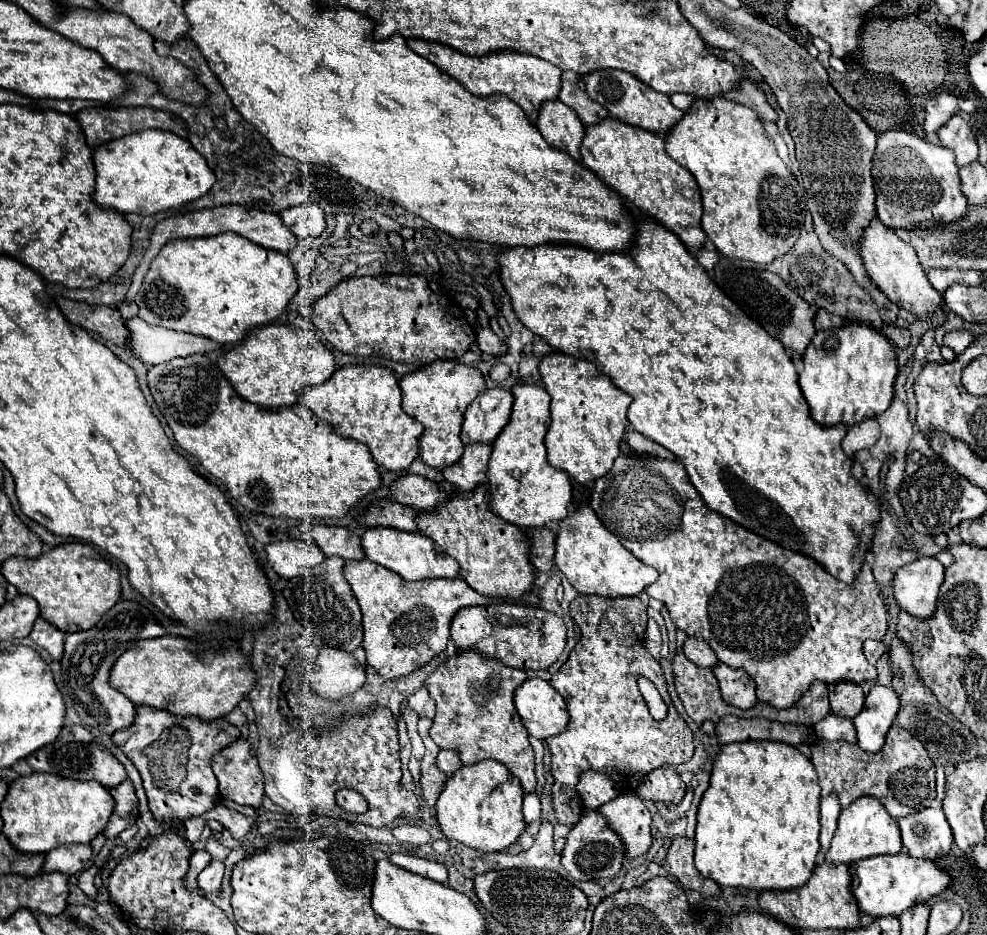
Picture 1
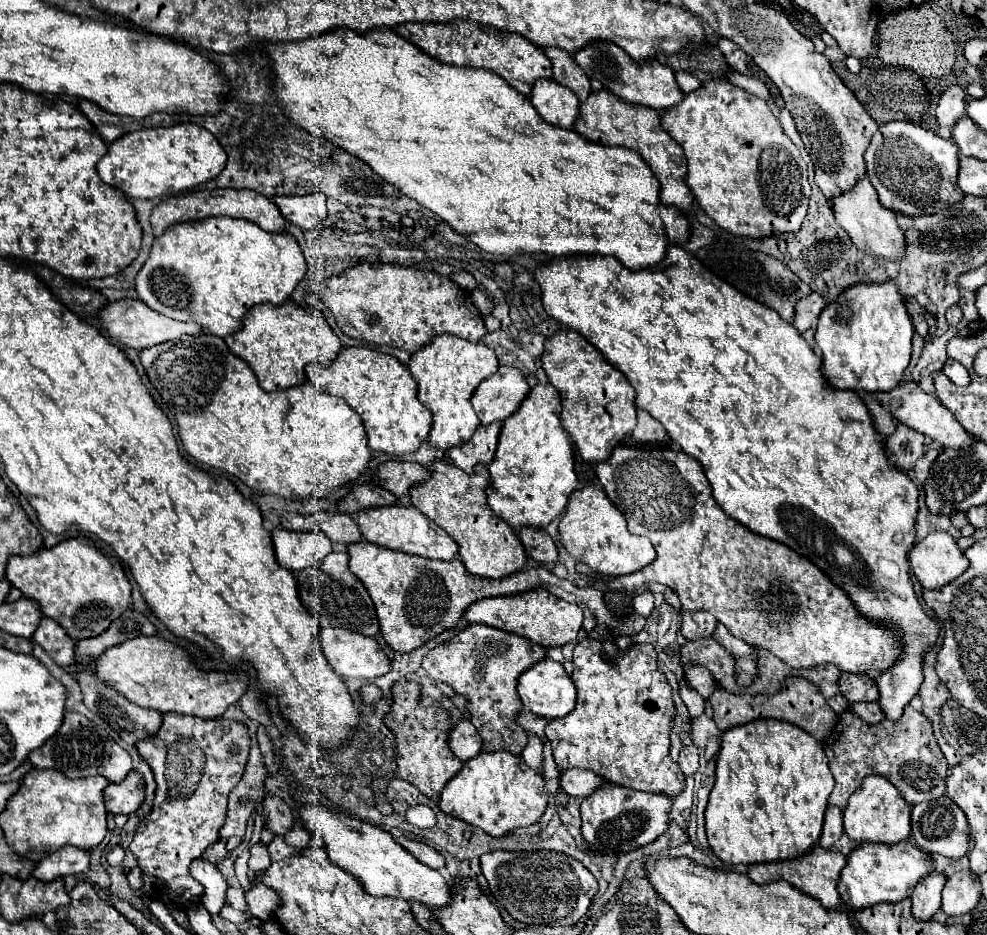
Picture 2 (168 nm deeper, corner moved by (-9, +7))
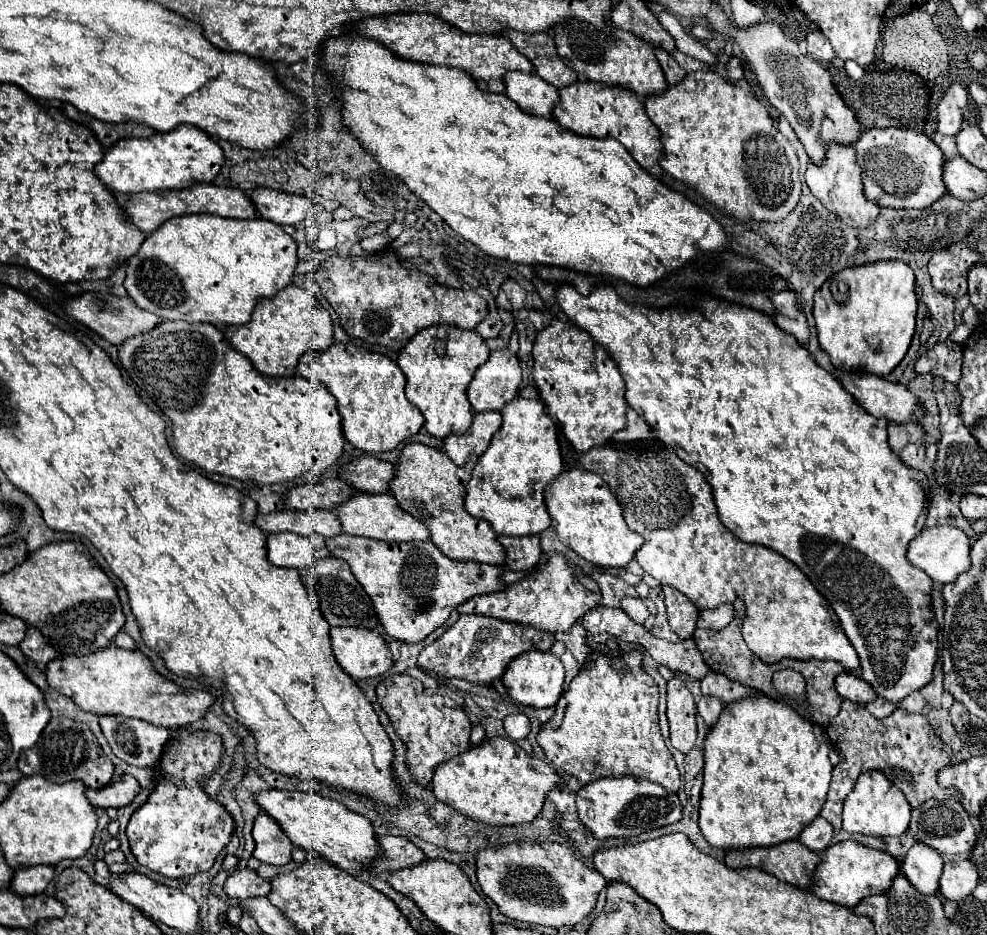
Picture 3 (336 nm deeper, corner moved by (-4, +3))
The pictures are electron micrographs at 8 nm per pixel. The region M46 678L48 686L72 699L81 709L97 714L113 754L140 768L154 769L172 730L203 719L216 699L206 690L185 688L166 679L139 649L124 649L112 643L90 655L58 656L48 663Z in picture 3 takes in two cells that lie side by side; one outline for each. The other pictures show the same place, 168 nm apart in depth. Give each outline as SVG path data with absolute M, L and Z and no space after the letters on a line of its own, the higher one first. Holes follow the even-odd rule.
M112 643L90 655L58 656L48 663L46 678L48 686L85 711L97 716L125 715L169 730L181 730L200 721L216 699L206 690L185 688L166 679L139 649L124 649Z
M100 714L98 720L101 731L111 746L113 754L119 757L120 761L140 768L154 769L154 765L159 762L159 757L163 754L163 748L170 740L170 733L172 732L166 727L158 727L152 723L146 723L141 719L126 717L125 715Z

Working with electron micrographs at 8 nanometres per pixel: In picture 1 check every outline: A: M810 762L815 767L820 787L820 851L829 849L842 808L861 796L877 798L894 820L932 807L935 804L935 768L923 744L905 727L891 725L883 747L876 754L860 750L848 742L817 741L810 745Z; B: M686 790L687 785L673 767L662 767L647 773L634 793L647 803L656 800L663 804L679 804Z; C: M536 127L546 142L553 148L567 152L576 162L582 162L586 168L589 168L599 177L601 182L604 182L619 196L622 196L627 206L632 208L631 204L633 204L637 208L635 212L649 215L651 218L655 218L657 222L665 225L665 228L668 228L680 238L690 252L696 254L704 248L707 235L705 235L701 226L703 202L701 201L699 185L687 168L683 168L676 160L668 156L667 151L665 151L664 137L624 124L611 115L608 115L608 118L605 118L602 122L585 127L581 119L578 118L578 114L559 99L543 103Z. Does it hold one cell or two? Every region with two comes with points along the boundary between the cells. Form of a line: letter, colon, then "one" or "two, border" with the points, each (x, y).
A: two, border (820, 797), (834, 792), (842, 807)
B: one
C: two, border (586, 127), (580, 144), (582, 161)

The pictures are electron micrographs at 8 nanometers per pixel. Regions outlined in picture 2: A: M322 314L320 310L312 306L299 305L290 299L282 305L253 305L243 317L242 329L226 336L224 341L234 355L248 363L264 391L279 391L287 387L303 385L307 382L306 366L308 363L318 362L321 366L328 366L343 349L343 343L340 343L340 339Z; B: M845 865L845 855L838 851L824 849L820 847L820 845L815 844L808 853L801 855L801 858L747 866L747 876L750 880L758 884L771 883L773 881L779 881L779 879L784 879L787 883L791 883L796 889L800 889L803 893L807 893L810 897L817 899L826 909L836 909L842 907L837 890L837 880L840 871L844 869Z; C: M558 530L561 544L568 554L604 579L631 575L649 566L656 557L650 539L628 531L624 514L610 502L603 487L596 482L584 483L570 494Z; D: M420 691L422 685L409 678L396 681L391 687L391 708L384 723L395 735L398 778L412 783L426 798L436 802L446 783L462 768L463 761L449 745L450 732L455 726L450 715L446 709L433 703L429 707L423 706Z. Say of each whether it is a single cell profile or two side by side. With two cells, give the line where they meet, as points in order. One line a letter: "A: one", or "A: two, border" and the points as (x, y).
A: one
B: one
C: one
D: one

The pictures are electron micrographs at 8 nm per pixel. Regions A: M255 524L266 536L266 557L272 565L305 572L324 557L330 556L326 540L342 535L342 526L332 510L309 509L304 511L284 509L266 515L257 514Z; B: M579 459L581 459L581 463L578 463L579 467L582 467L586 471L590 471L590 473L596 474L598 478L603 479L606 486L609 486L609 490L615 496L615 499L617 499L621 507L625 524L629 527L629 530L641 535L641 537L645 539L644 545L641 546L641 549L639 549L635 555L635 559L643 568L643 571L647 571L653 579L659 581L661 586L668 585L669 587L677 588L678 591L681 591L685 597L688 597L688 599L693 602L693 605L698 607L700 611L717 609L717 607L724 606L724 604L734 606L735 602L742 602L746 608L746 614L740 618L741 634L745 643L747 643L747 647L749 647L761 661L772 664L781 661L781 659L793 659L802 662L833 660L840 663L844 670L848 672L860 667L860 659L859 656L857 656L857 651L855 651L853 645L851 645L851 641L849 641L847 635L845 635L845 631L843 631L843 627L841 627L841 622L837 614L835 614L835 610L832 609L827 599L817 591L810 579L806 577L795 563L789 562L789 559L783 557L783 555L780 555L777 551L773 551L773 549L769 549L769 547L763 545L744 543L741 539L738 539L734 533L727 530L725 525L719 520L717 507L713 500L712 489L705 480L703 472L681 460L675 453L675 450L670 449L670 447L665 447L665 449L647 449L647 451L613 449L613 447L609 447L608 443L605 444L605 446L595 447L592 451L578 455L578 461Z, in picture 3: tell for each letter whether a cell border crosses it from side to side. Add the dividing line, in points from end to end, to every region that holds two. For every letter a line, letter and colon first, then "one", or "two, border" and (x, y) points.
A: two, border (265, 535), (267, 533), (289, 531), (303, 535), (311, 533), (320, 534), (326, 539)
B: one

